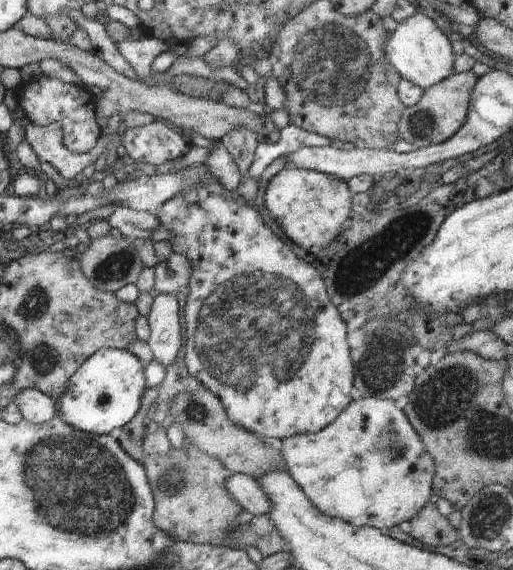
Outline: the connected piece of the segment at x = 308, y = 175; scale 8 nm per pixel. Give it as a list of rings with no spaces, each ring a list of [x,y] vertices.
[[[285,166],[274,177],[271,178],[264,196],[265,204],[273,219],[281,226],[282,231],[303,249],[311,246],[325,248],[332,240],[341,234],[340,228],[343,227],[345,220],[353,210],[352,192],[345,179],[320,173],[313,169],[300,169],[295,166]]]

